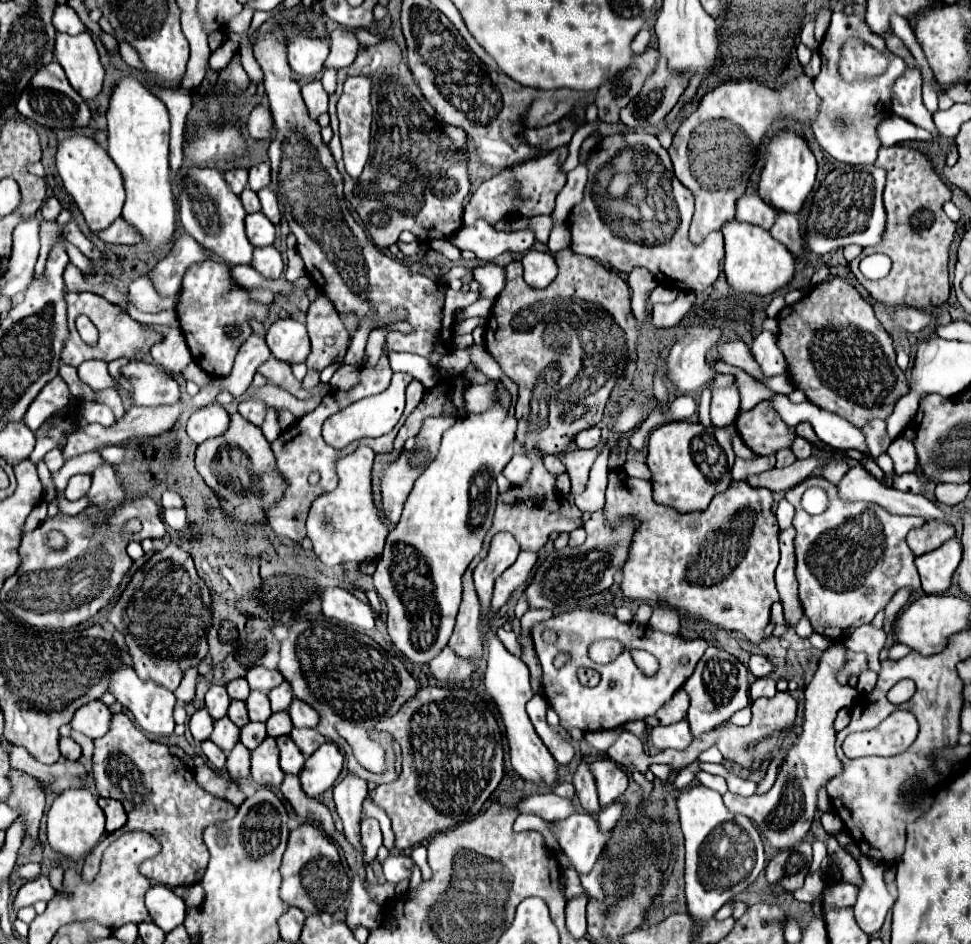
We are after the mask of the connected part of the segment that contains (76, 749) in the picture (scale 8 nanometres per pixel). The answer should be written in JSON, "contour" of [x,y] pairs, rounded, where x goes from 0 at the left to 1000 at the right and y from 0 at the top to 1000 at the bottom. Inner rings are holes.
{"contour":[[[64,781],[62,783],[62,798],[72,804],[72,806],[78,806],[84,798],[82,798],[82,789],[78,785],[74,785],[72,781]]]}

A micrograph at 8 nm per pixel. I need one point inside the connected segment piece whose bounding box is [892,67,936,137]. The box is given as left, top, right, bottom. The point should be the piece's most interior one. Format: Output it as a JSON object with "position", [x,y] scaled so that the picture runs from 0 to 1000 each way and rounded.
{"position":[933,102]}

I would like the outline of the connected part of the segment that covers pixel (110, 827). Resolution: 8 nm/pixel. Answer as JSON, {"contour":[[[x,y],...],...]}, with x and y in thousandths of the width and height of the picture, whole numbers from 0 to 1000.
{"contour":[[[103,844],[101,853],[103,853],[103,857],[109,863],[109,880],[111,882],[124,878],[130,872],[130,859],[128,859],[124,849],[119,849],[119,846],[105,846]]]}

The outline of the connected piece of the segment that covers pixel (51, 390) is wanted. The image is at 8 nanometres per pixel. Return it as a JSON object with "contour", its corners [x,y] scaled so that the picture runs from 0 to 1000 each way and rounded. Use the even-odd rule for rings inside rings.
{"contour":[[[56,399],[54,404],[49,404],[45,408],[45,414],[41,414],[41,418],[37,418],[37,423],[33,425],[33,431],[29,431],[29,440],[25,440],[25,448],[37,457],[54,438],[74,429],[78,423],[76,418],[70,414],[70,410],[66,408],[66,404],[62,399]]]}

